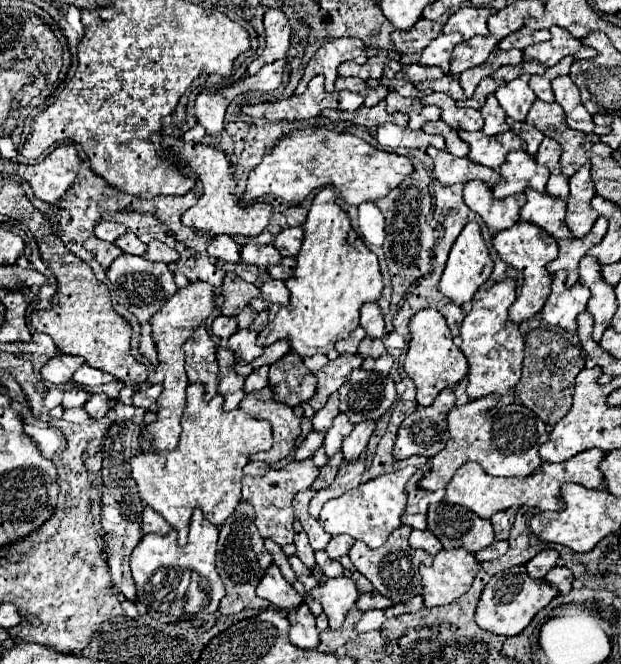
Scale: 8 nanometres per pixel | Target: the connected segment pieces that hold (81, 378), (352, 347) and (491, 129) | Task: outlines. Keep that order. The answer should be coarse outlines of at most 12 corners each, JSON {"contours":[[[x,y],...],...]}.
{"contours":[[[84,364],[72,380],[80,386],[102,384],[102,372]],[[362,326],[352,334],[336,342],[340,354],[356,354],[360,340],[366,336]],[[494,94],[480,112],[484,134],[496,136],[510,130],[506,114]]]}

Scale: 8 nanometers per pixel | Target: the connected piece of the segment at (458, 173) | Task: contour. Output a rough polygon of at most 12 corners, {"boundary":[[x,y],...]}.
{"boundary":[[428,148],[434,174],[444,186],[482,180],[488,186],[502,176],[438,148]]}

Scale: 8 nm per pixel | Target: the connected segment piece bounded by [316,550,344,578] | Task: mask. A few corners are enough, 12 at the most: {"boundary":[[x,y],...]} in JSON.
{"boundary":[[324,550],[316,552],[316,564],[328,578],[344,572],[338,560],[330,560]]}

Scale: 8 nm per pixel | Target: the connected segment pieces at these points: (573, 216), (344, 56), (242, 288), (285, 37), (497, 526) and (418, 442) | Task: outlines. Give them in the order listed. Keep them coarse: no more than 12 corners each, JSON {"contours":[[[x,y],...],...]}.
{"contours":[[[590,166],[570,176],[566,224],[576,238],[594,226],[598,212]],[[336,38],[308,62],[294,94],[322,74],[334,90],[342,62],[366,62],[366,44],[358,38]],[[226,272],[222,314],[238,312],[258,298],[260,288]],[[278,8],[264,12],[266,48],[250,64],[264,64],[286,58],[290,24]],[[502,510],[490,520],[496,540],[506,540],[516,510]],[[454,390],[418,406],[398,430],[394,458],[436,456],[446,446]]]}

